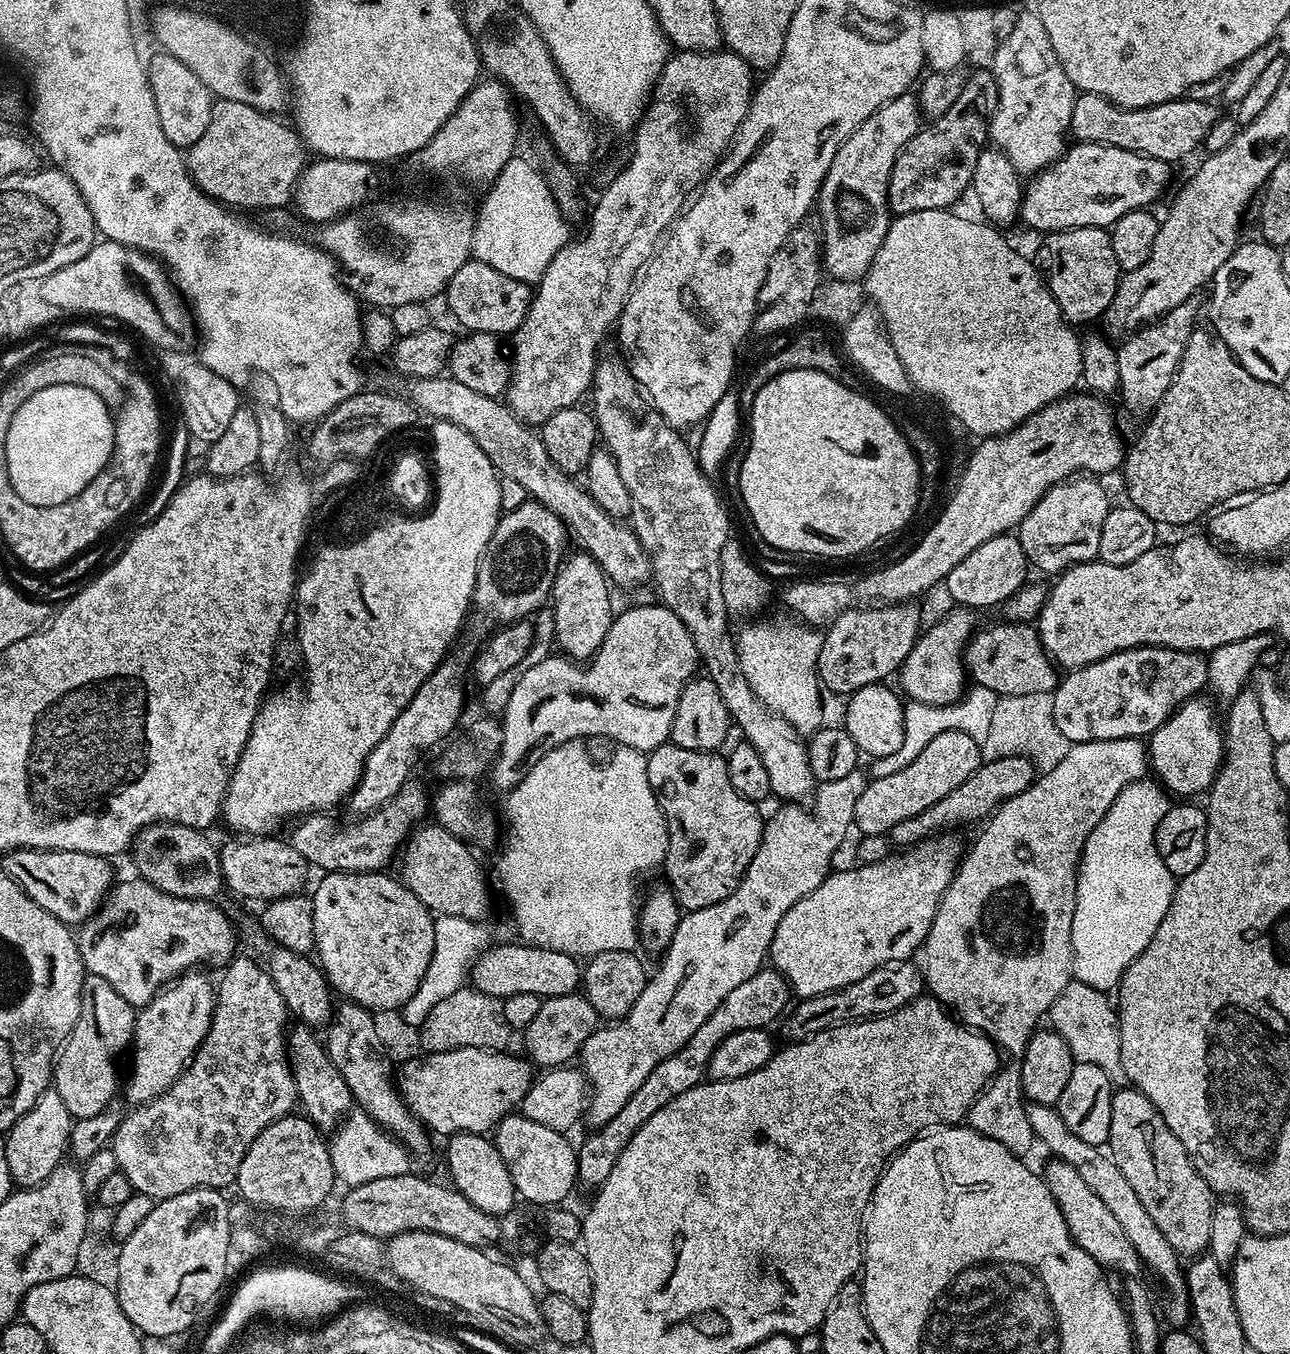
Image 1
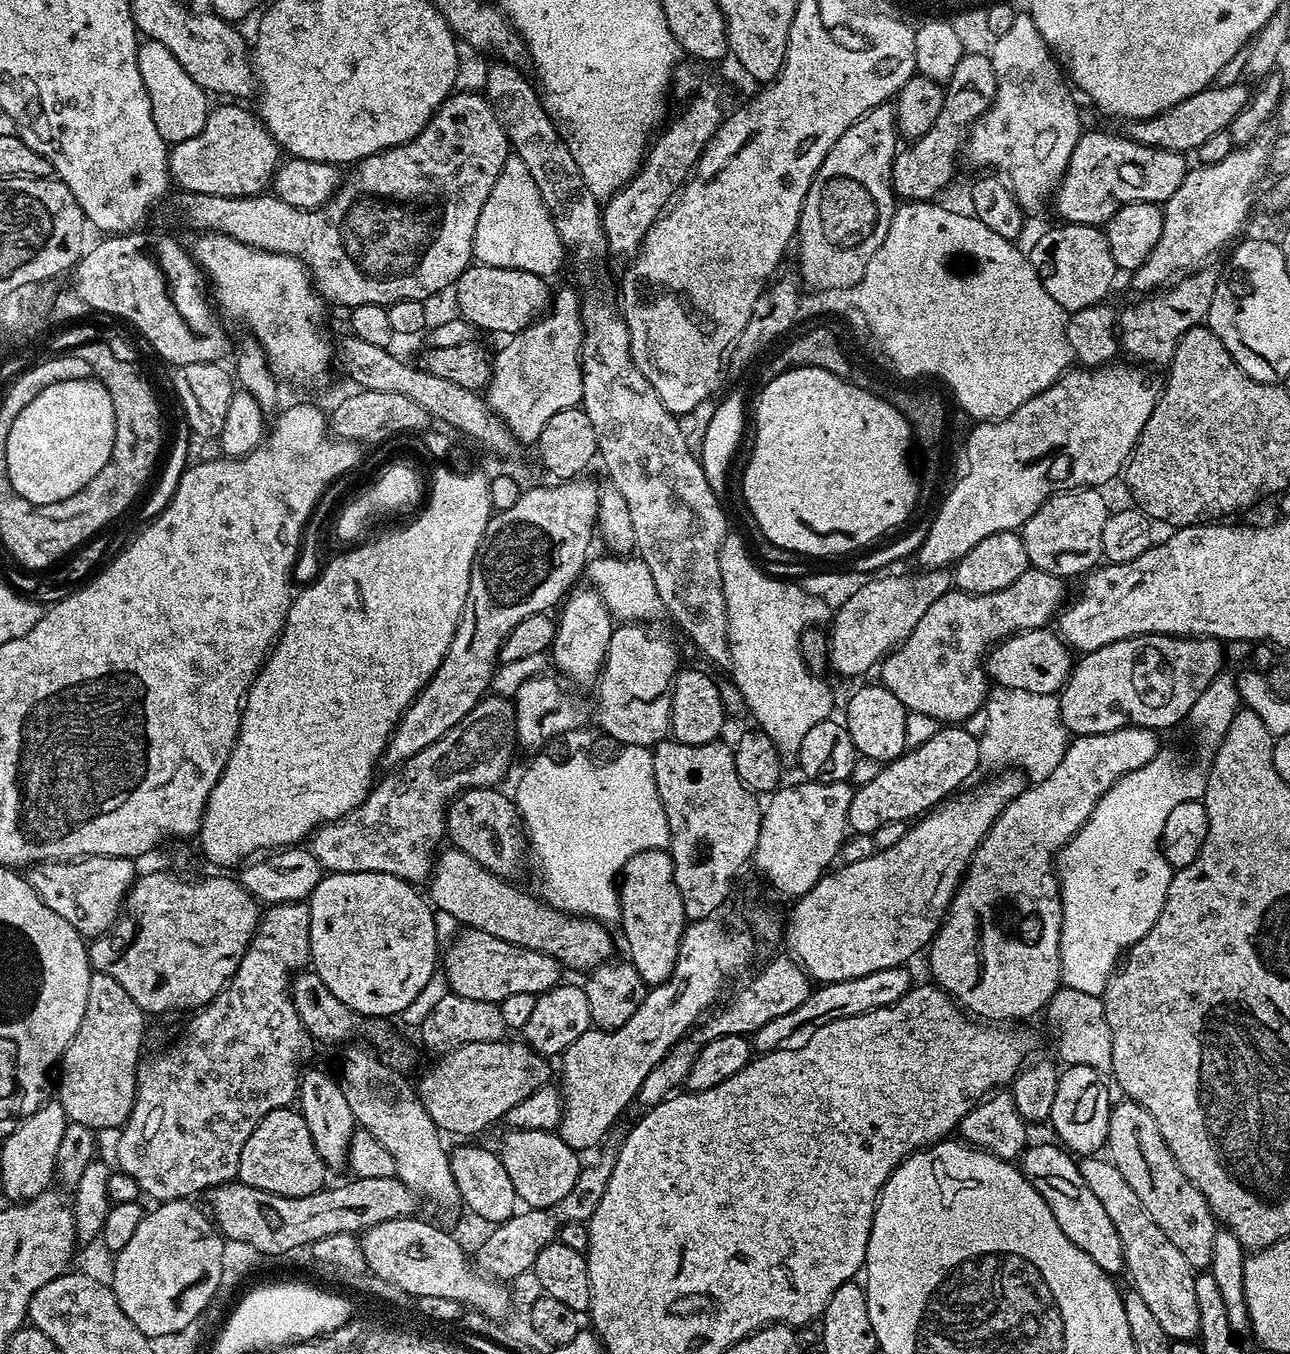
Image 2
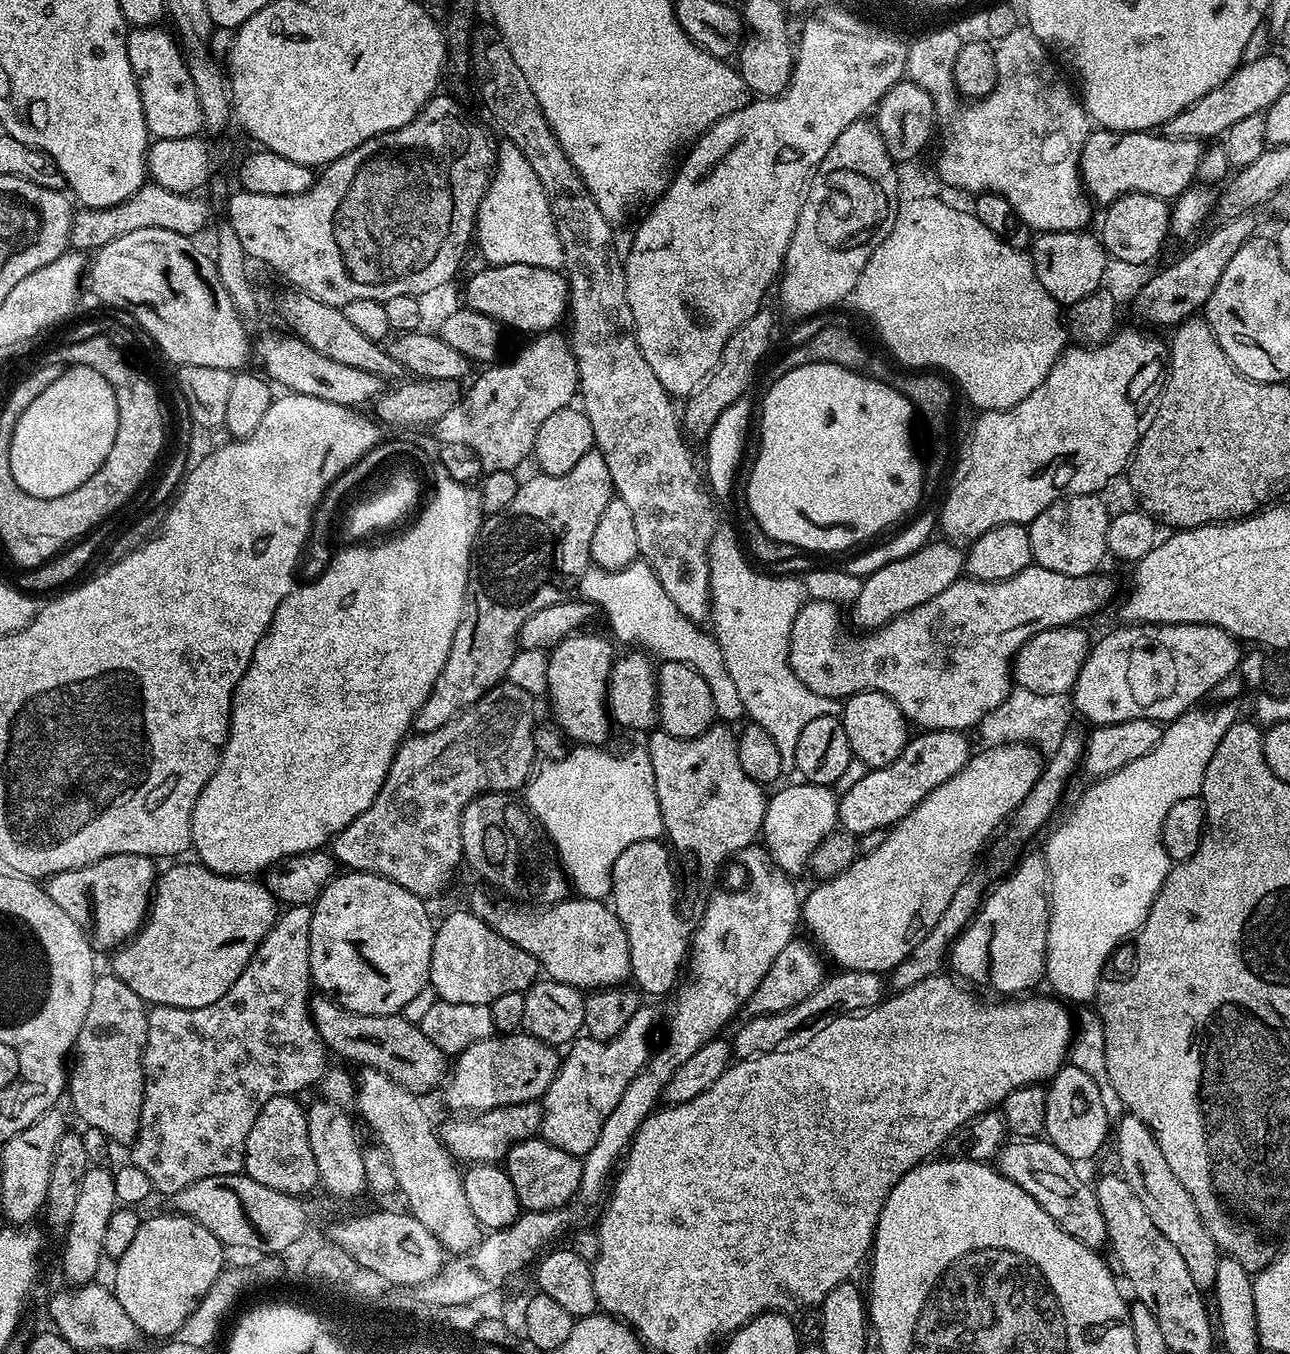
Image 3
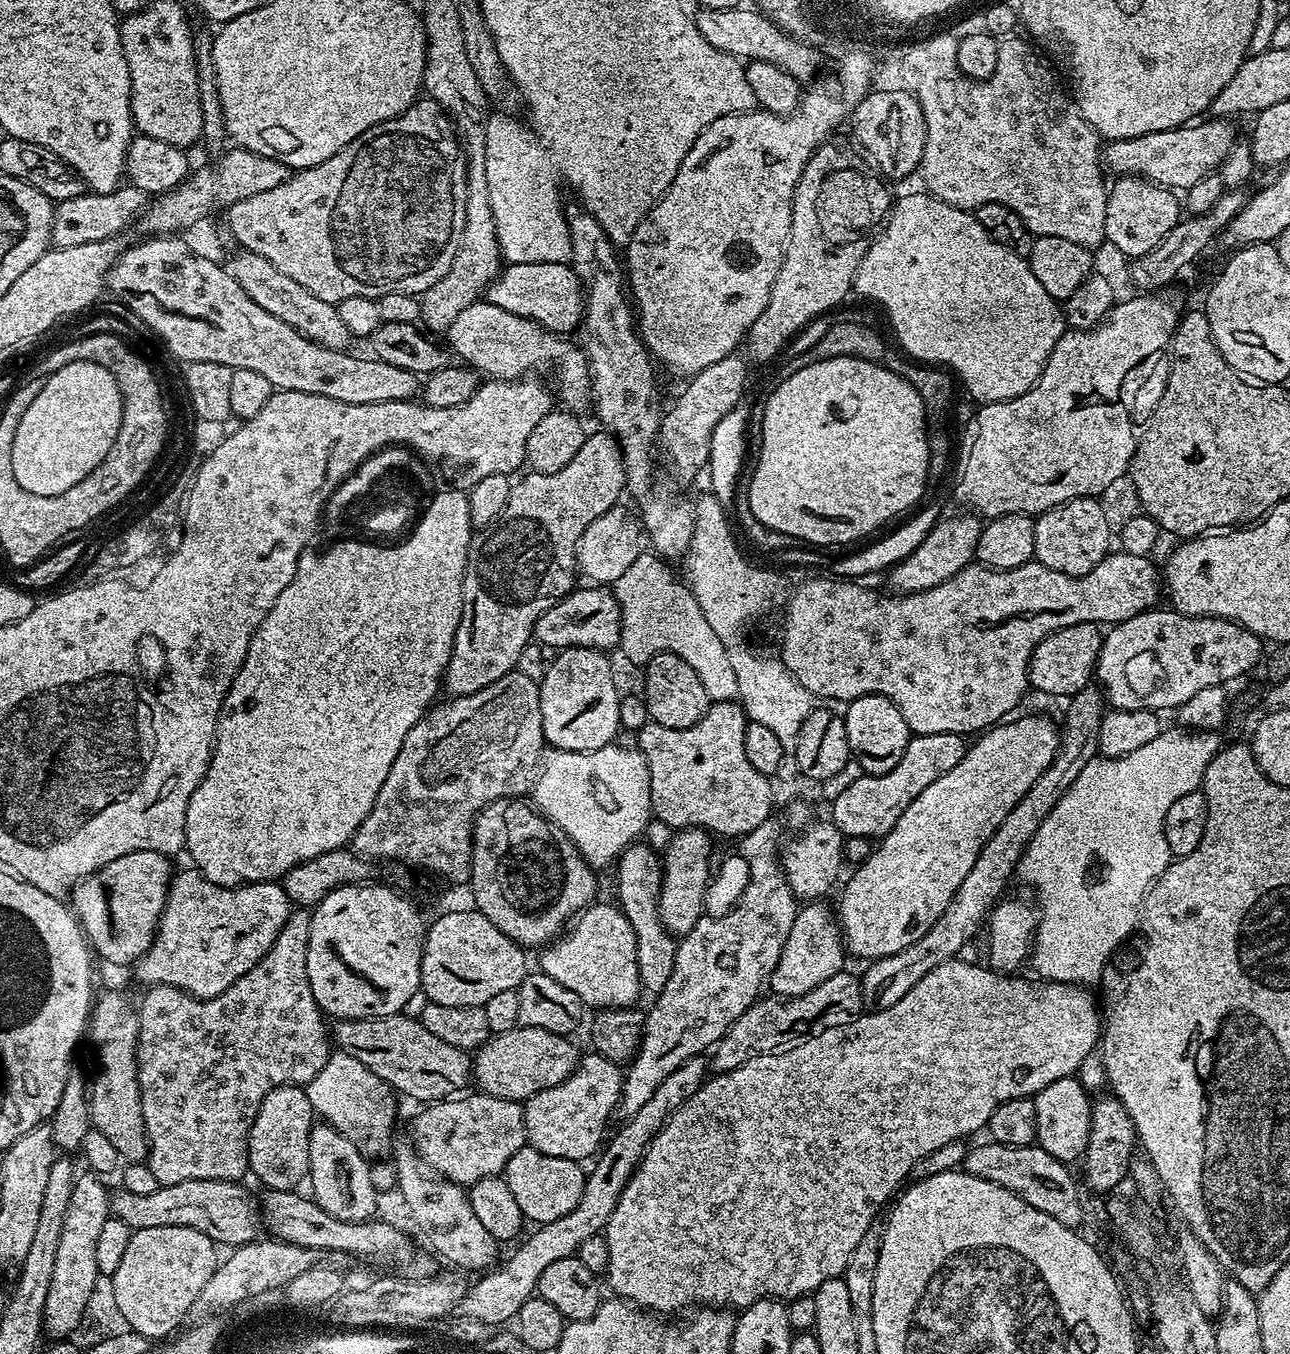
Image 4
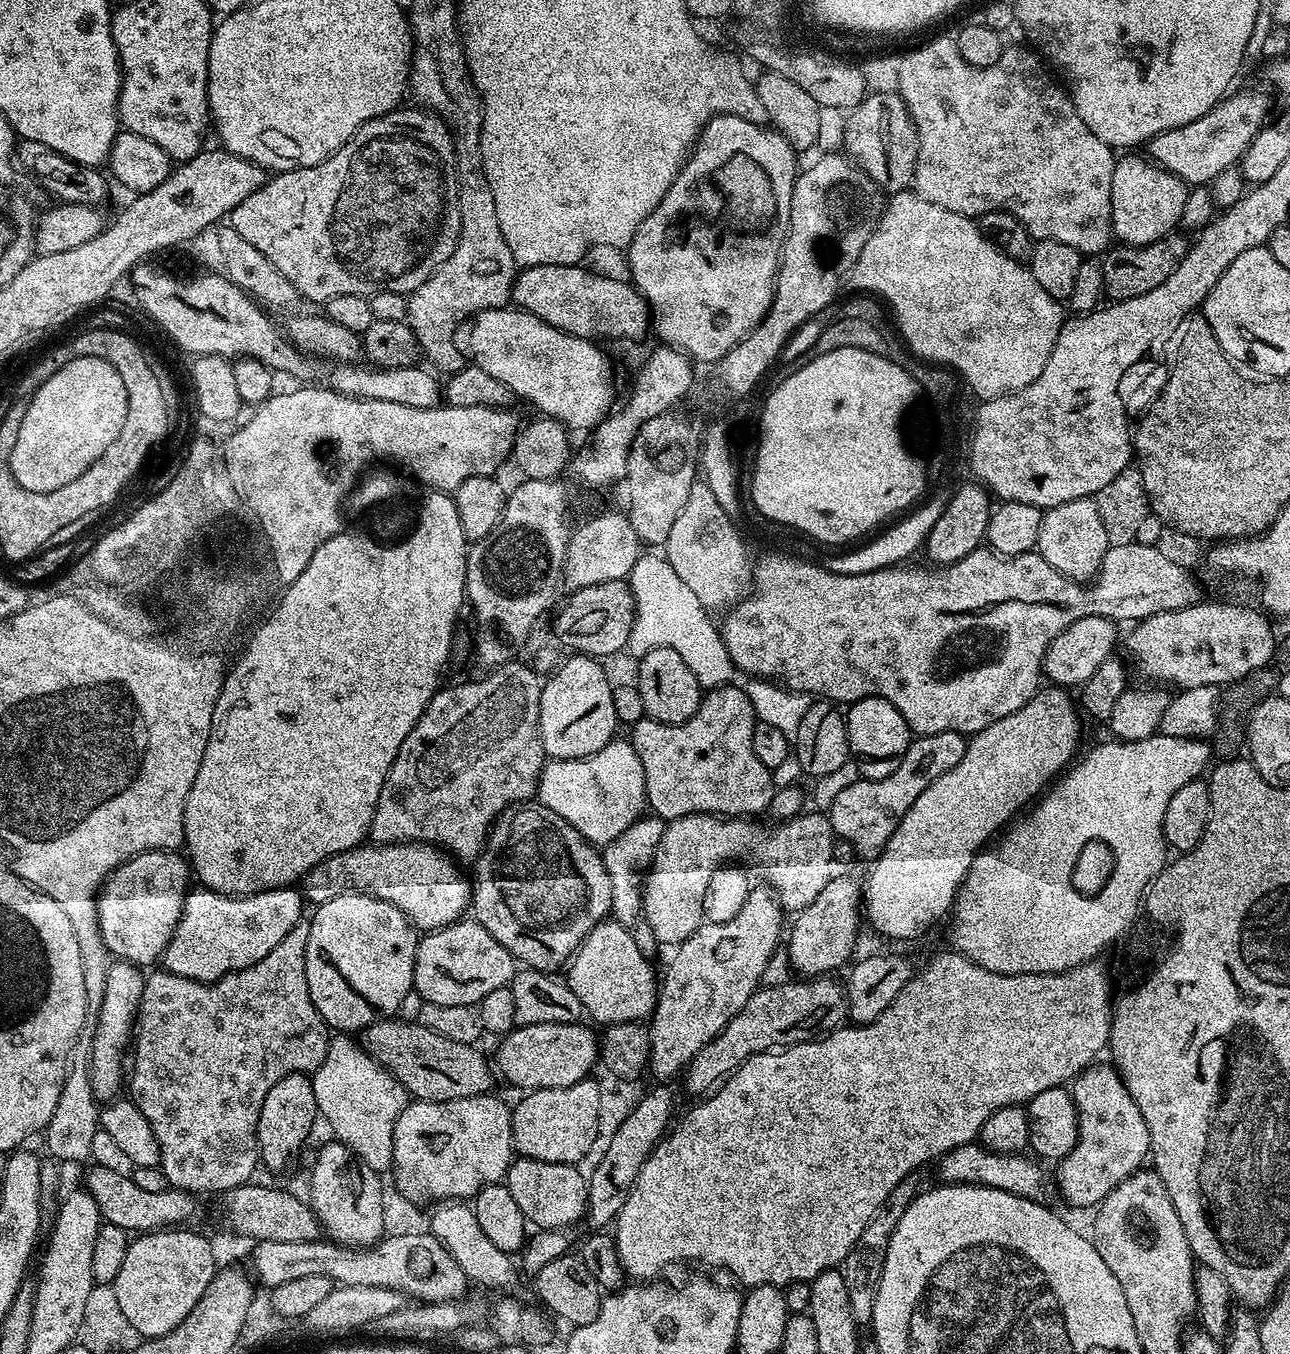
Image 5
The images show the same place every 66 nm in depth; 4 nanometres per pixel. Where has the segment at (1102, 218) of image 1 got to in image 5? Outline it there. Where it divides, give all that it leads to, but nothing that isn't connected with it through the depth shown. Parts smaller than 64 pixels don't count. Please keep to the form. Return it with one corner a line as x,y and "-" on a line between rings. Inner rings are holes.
1235,92
1225,95
1209,112
1202,114
1202,118
1166,130
1148,141
1147,155
1189,186
1211,185
1216,175
1232,165
1239,165
1254,134
1260,132
1269,116
1268,100
1262,93

